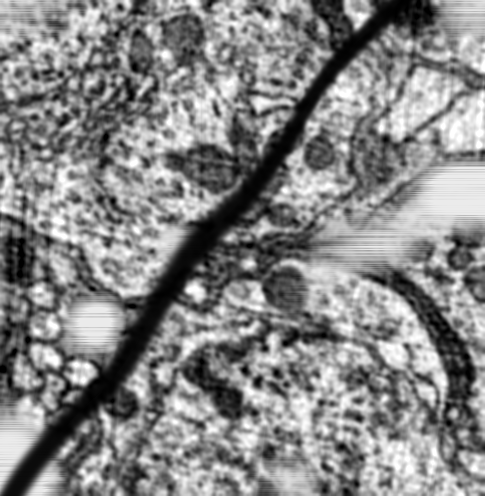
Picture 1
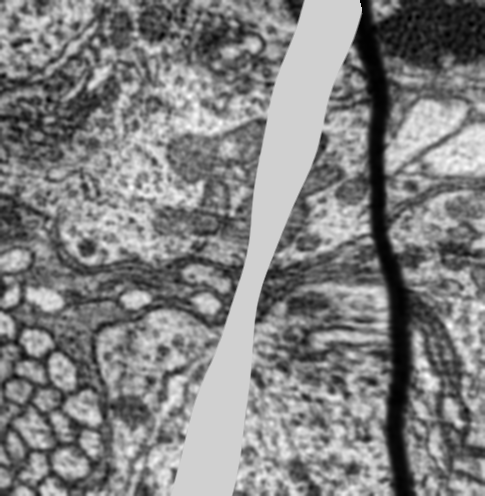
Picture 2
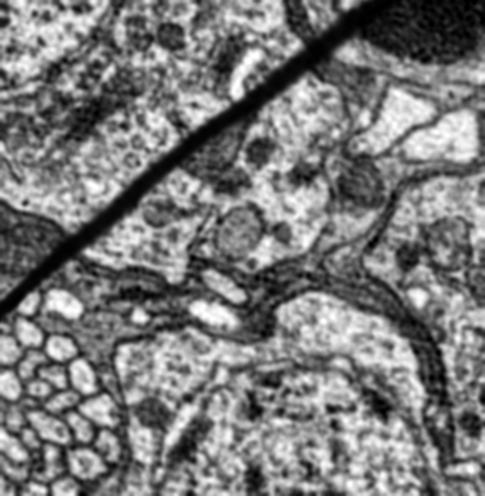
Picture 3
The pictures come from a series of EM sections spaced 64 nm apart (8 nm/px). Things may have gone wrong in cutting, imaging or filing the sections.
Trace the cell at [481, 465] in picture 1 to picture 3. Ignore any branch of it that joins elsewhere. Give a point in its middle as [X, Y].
[471, 470]

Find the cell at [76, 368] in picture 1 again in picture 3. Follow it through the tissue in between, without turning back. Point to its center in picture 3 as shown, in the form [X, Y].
[60, 348]

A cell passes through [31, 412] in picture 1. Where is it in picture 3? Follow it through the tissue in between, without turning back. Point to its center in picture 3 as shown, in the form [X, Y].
[9, 387]

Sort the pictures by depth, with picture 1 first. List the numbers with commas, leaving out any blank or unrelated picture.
1, 2, 3

